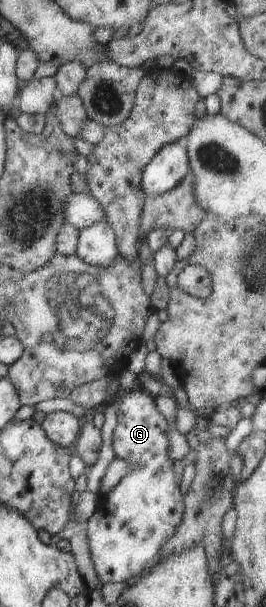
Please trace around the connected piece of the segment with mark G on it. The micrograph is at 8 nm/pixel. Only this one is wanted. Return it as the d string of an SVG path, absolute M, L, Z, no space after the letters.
M120 390L115 401L117 424L113 432L112 446L115 457L129 463L129 473L99 500L95 513L87 522L87 543L100 585L127 582L141 576L163 549L163 543L177 531L184 514L184 496L176 483L173 470L176 461L169 455L169 429L167 419L161 415L154 398L141 391Z

